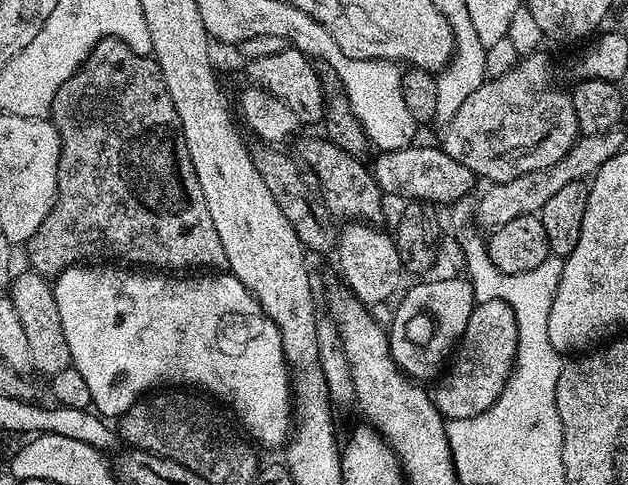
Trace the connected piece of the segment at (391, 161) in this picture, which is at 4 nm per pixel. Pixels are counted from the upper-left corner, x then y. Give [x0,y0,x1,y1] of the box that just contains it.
[371,146,477,205]

